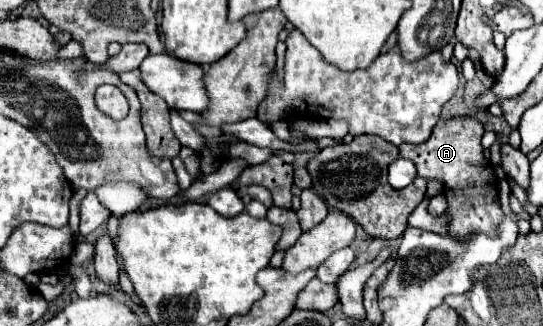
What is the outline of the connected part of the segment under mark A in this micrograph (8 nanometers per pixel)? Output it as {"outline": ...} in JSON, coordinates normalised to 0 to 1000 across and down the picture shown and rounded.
{"outline":[[[840,356],[829,368],[807,368],[807,380],[796,399],[796,417],[777,436],[777,442],[740,442],[737,448],[737,479],[751,485],[766,503],[770,540],[777,546],[807,546],[818,564],[818,595],[825,607],[825,656],[832,669],[829,681],[829,724],[836,730],[858,730],[873,712],[891,712],[899,724],[913,718],[917,681],[924,675],[924,638],[921,638],[921,607],[917,607],[917,552],[913,534],[906,521],[906,509],[899,509],[895,485],[891,485],[891,454],[884,442],[884,423],[891,411],[891,380],[877,362],[866,356]]]}

